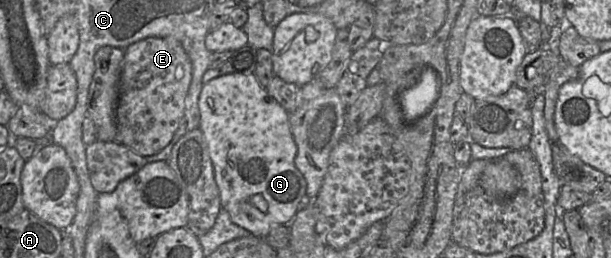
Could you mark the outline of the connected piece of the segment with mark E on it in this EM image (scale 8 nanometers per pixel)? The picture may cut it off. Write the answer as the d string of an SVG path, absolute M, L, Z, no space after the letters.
M148 37L126 47L115 114L115 141L143 157L165 148L181 122L191 79L191 60L182 45L172 37Z

